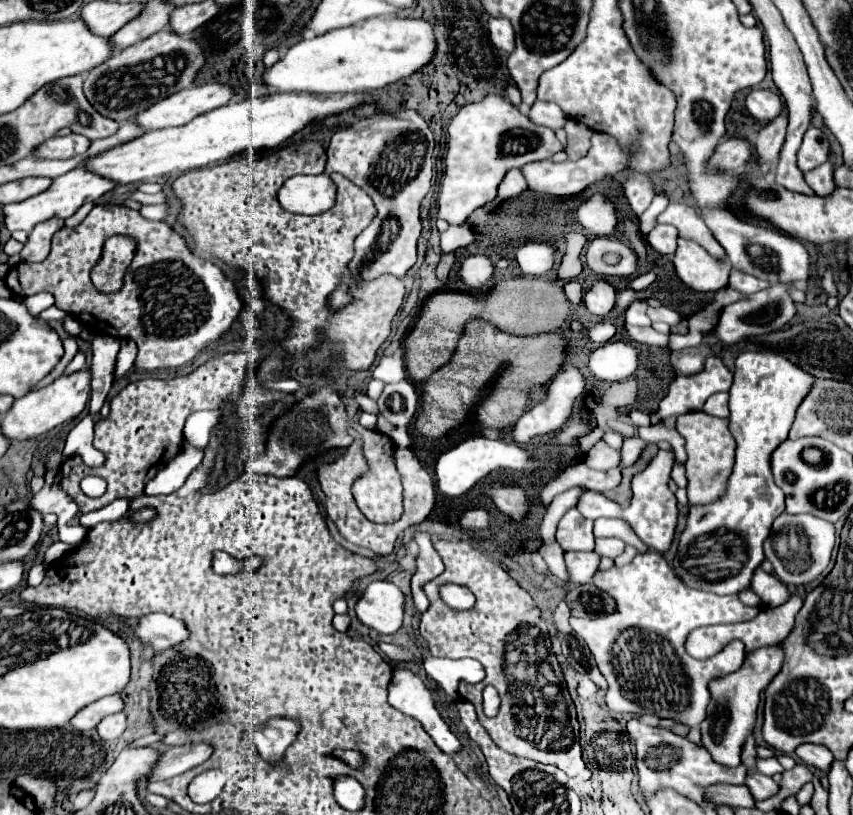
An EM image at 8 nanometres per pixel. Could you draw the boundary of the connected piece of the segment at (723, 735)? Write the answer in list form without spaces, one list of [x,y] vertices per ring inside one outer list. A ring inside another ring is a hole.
[[[764,647],[750,653],[744,665],[720,681],[712,681],[710,693],[712,701],[708,705],[708,717],[702,721],[702,745],[708,749],[712,759],[724,767],[738,767],[742,745],[756,721],[756,707],[760,701],[760,691],[768,687],[768,683],[782,669],[784,651],[780,647]]]

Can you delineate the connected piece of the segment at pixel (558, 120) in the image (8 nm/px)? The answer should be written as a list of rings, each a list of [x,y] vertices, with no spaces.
[[[536,101],[536,103],[532,105],[528,117],[530,117],[536,125],[544,125],[544,127],[550,127],[550,129],[560,129],[560,127],[566,125],[564,113],[560,111],[558,105],[552,105],[552,103]]]

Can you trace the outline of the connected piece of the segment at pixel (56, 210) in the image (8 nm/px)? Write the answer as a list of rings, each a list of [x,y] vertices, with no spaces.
[[[84,167],[80,169],[74,169],[66,175],[60,175],[52,181],[50,189],[46,189],[44,193],[28,199],[28,201],[22,201],[22,203],[12,203],[12,205],[4,205],[4,215],[6,215],[6,227],[8,231],[26,231],[30,233],[40,221],[46,221],[50,217],[60,217],[60,219],[66,219],[70,215],[74,215],[84,203],[88,201],[96,201],[100,199],[104,193],[112,191],[116,187],[116,183],[112,179],[106,179],[106,177],[100,177],[98,173],[92,173]]]

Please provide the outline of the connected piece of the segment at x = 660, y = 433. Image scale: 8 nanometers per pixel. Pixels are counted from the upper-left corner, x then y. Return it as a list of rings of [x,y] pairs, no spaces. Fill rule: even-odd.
[[[648,425],[648,427],[640,427],[638,429],[640,437],[646,443],[660,443],[660,441],[668,441],[676,453],[678,463],[684,465],[687,460],[686,449],[684,449],[684,437],[674,429],[674,427],[666,427],[666,425]]]

